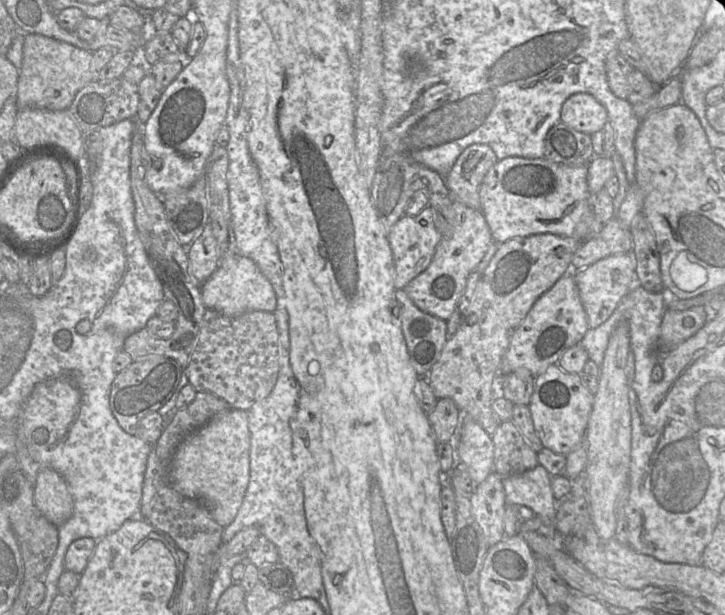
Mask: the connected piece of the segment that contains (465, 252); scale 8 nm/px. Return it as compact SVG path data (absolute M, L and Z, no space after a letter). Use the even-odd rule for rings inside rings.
M453 201L455 225L450 234L442 235L429 266L404 288L411 301L423 312L447 321L457 308L469 275L477 269L494 243L485 216L461 201Z

